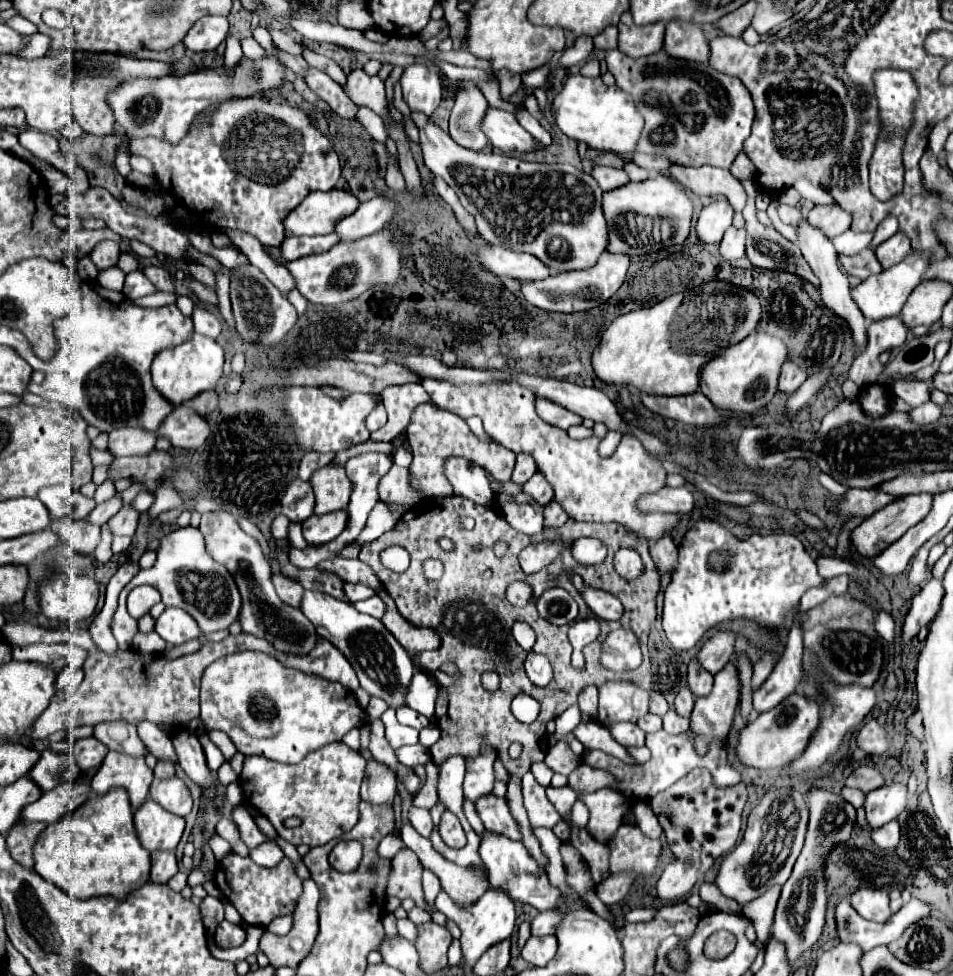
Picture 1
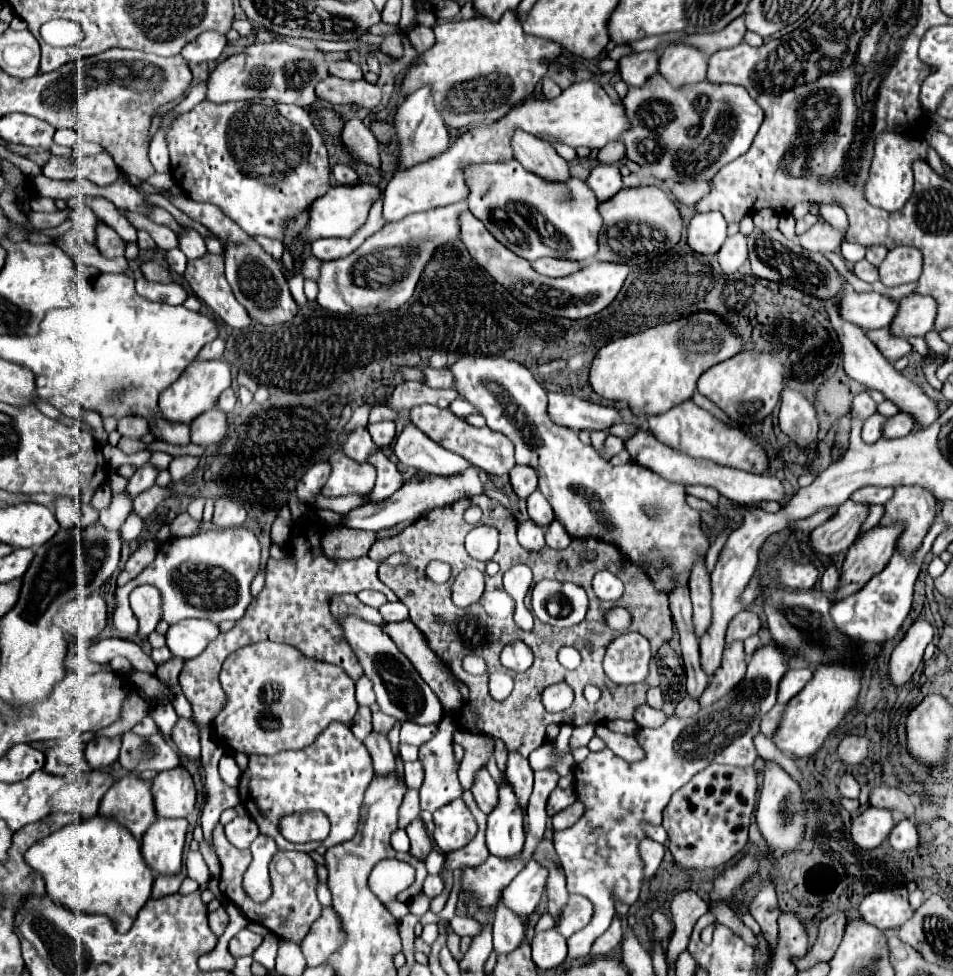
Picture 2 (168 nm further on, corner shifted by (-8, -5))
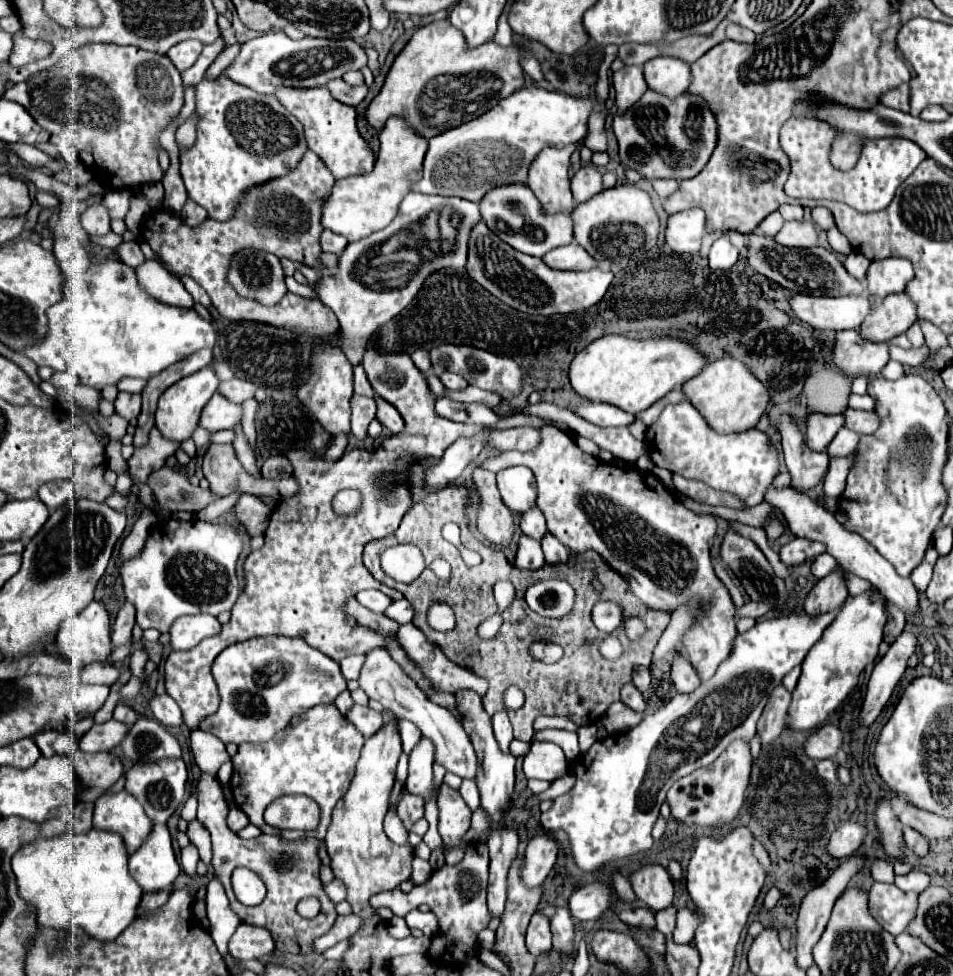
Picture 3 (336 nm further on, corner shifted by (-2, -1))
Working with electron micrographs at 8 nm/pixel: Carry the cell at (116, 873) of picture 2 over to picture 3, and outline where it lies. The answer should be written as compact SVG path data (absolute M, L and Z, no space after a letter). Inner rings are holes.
M91 829L83 835L37 839L13 855L19 897L37 913L37 923L53 929L85 931L97 941L113 941L137 913L141 887L127 871L127 851L117 833Z

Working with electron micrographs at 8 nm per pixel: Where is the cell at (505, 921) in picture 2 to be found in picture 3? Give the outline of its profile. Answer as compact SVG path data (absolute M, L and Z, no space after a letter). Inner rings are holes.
M499 825L491 829L487 837L489 845L489 889L487 889L487 903L493 917L503 915L505 897L507 897L507 871L511 865L511 859L515 859L519 837L515 829L509 829L505 825Z

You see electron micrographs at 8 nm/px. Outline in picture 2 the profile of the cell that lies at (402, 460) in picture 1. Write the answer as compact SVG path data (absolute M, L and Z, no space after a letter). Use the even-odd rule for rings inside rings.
M407 425L401 431L393 451L395 451L397 459L401 461L401 465L413 467L417 471L425 471L431 475L451 477L451 475L459 475L471 467L471 463L467 459L433 443L425 433L421 433L413 425Z

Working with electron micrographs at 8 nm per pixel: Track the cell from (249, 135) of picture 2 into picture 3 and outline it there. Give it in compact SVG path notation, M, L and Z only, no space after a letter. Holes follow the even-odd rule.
M221 75L213 81L203 79L197 89L197 113L201 115L197 125L197 141L189 151L181 151L181 177L185 181L189 197L207 209L211 219L227 221L235 213L235 205L245 189L255 183L285 175L299 163L301 155L307 151L303 125L285 111L285 107L275 99L275 95L261 95L245 85L231 81Z

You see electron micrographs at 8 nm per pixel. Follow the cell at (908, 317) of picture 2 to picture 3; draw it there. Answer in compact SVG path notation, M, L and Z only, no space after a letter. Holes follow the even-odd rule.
M905 293L887 295L865 317L865 321L859 327L859 333L865 341L881 343L905 333L915 321L917 321L915 303L911 303Z

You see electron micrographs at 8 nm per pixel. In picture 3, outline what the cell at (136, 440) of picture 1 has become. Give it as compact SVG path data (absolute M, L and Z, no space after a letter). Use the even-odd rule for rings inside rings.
M117 393L115 399L115 411L125 417L129 423L133 423L141 411L141 395L139 393Z

